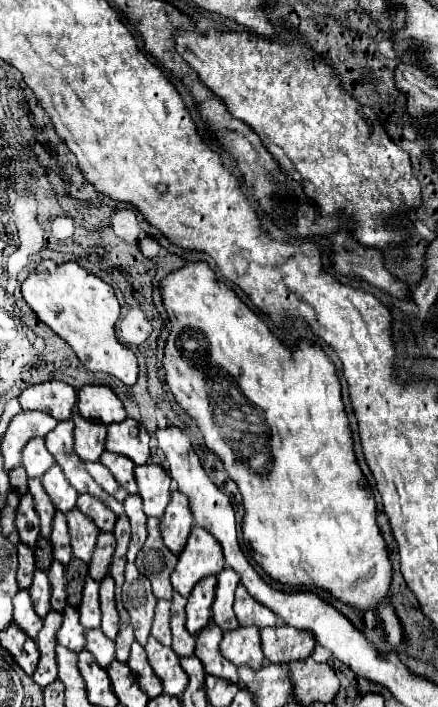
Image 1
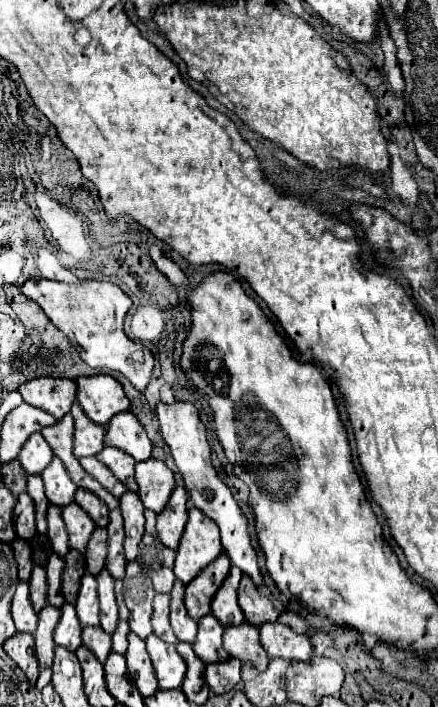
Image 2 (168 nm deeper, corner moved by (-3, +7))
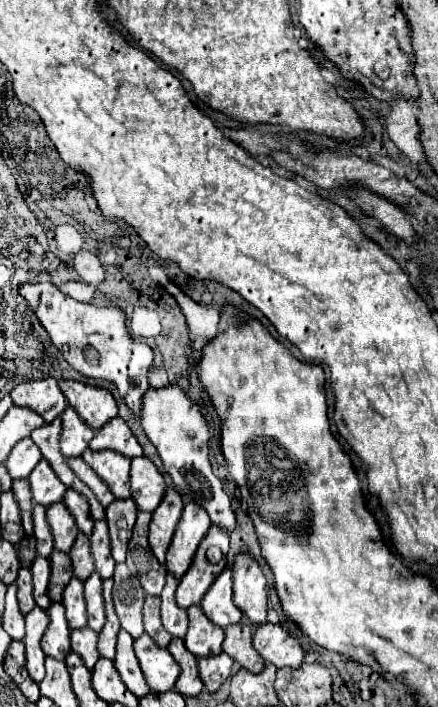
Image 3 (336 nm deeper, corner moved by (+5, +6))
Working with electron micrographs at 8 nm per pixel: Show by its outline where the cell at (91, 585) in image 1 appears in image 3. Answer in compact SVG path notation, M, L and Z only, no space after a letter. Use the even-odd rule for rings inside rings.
M72 579L70 585L64 589L64 607L66 619L70 629L80 629L86 625L86 599L84 599L84 583L80 579Z

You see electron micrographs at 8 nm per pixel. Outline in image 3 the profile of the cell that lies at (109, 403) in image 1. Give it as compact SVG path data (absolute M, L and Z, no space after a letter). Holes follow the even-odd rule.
M58 381L70 407L92 427L100 429L112 417L118 415L118 405L108 389L84 385L80 381Z

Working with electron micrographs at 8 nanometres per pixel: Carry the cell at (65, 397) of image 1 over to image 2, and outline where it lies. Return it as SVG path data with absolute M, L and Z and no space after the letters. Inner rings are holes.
M34 378L20 386L20 394L26 404L46 410L60 420L76 400L76 382L68 378Z

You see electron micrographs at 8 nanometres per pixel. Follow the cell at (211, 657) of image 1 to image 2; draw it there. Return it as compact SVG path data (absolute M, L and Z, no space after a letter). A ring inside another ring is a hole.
M212 614L202 616L198 620L198 636L194 642L196 656L204 662L228 660L230 654L222 648L222 634L224 634L224 626Z

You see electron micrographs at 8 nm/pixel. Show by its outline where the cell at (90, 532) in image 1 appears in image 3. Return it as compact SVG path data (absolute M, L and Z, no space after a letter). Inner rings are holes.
M54 503L46 509L46 517L54 535L54 547L58 551L68 553L76 541L78 535L78 527L74 525L74 517L70 515L70 511L66 509L66 505L62 503Z

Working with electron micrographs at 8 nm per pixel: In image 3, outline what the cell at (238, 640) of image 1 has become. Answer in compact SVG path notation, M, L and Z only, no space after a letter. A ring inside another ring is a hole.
M236 623L236 625L228 625L224 633L226 633L222 643L224 653L228 653L250 673L260 673L264 669L264 661L252 647L252 627Z

